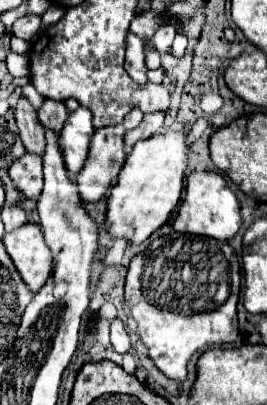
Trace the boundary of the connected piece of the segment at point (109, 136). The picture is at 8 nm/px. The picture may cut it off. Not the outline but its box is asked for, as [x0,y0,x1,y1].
[77,108,143,202]

